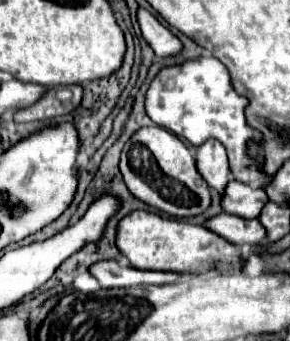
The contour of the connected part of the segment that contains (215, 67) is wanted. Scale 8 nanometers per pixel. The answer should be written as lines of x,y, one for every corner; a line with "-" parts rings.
205,55
197,61
187,61
179,67
161,69
147,91
145,111
159,127
175,133
177,137
187,139
195,147
203,145
207,139
221,141
227,149
231,173
235,175
235,179
255,187
267,187
271,185
273,175
263,171
263,155
249,151
249,143
263,143
263,133
247,125
247,105
247,99
233,89
227,67
215,57

